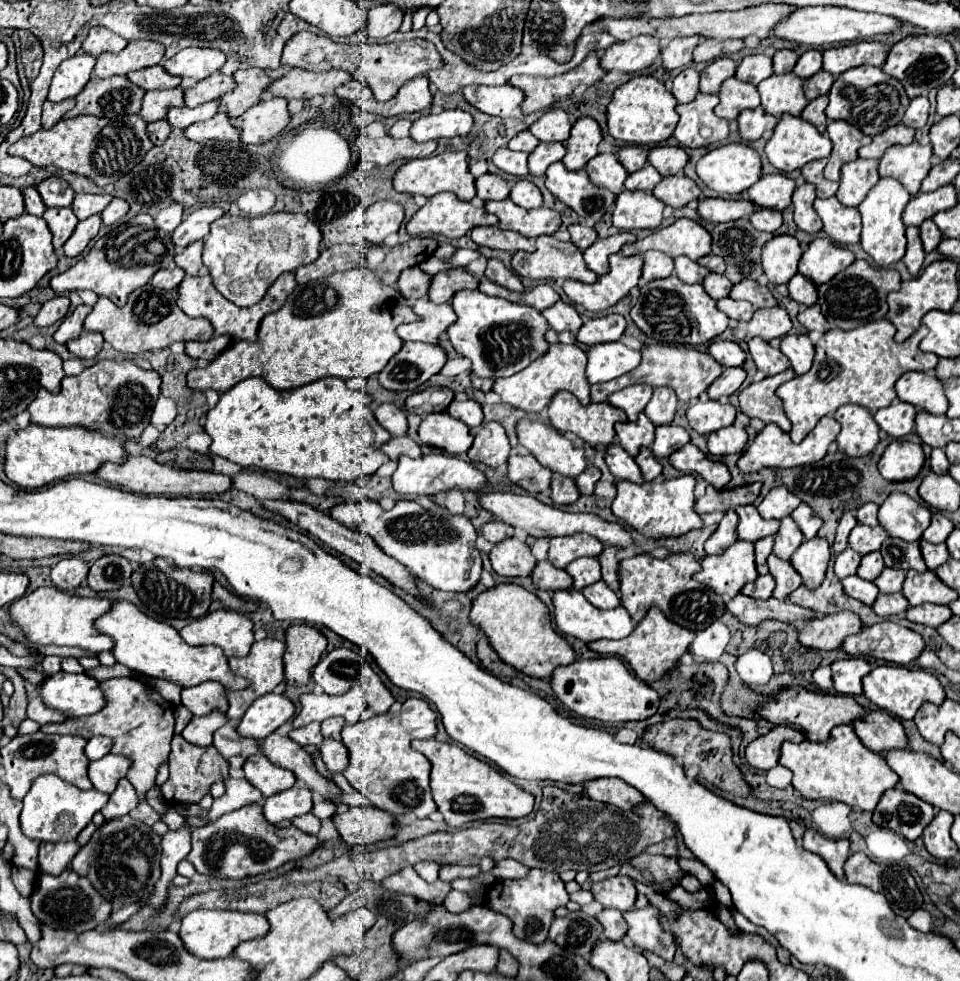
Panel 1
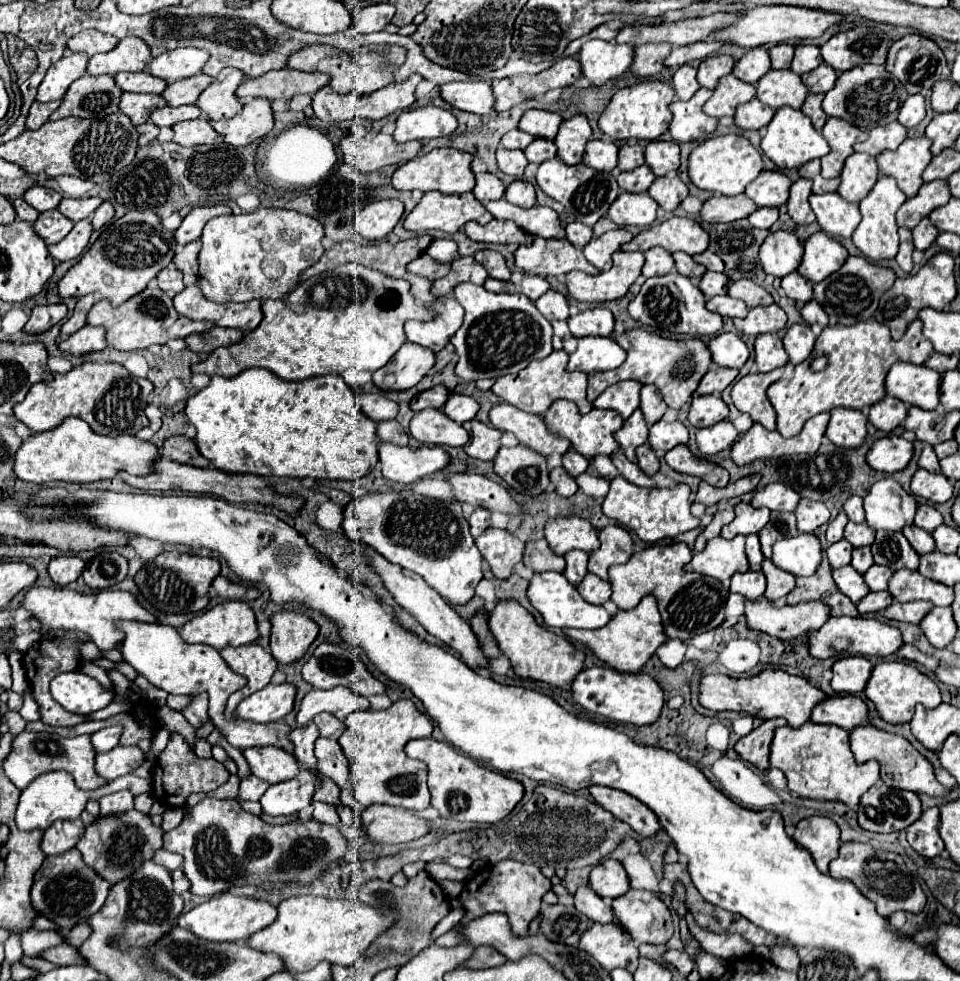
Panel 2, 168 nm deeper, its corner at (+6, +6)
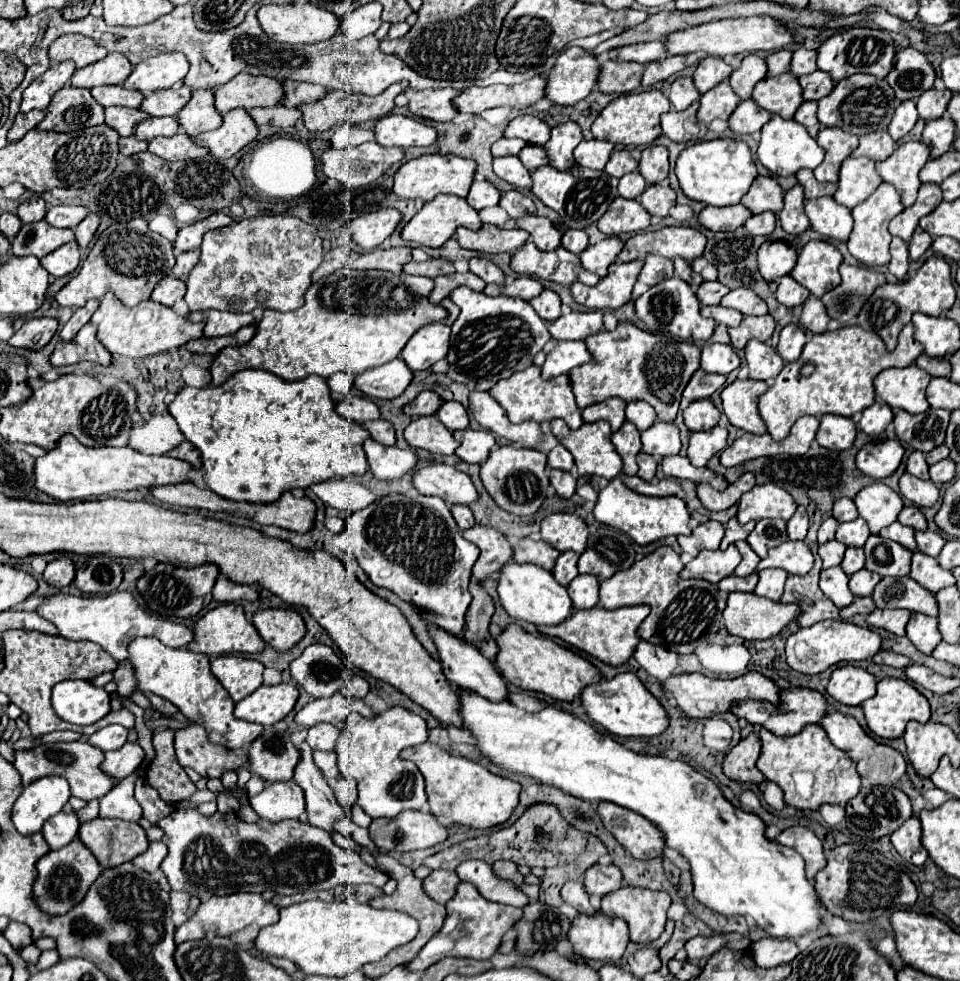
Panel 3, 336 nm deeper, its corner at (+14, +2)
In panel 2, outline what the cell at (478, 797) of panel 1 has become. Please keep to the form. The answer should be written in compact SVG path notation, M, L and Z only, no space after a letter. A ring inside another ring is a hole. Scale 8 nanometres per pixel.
M418 738L406 744L410 758L422 760L428 766L428 788L432 794L432 806L438 808L442 818L454 818L458 822L484 822L496 824L504 820L524 796L524 786L496 770L476 764L472 758L460 754L448 742L434 738Z

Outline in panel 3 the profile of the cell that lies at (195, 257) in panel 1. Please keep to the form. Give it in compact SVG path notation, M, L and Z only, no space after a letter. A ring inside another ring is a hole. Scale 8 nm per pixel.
M190 250L190 252L182 252L178 258L176 258L176 266L172 268L172 274L180 280L188 280L188 274L190 270L198 264L200 260L200 250Z

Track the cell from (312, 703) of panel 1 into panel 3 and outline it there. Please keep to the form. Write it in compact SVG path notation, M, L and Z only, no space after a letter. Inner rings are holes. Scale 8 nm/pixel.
M336 692L330 698L318 698L318 700L310 700L298 714L296 714L296 722L302 726L314 726L320 722L328 722L334 724L338 728L344 726L346 716L350 712L358 712L364 718L372 718L374 710L360 698L350 698L350 696L342 696L340 692Z

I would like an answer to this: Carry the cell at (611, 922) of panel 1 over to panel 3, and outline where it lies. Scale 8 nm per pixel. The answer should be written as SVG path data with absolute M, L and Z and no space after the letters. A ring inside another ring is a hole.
M574 880L574 882L568 882L564 888L562 888L562 898L564 902L568 902L570 906L574 906L578 912L582 914L588 914L592 916L596 910L590 906L588 902L588 892L584 890L584 884Z

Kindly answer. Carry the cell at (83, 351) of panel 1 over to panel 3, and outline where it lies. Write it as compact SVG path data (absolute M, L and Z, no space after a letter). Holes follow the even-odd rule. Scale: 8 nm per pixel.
M86 324L74 340L58 346L50 358L52 366L68 366L68 364L84 362L84 360L90 360L102 366L112 364L110 352L106 352L106 348L96 338L94 324Z

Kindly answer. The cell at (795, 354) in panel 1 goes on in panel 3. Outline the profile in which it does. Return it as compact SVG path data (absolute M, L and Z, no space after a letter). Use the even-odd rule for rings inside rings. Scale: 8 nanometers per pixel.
M788 324L780 332L780 342L778 342L776 350L784 362L794 362L794 360L798 360L804 344L806 344L804 330L798 324Z

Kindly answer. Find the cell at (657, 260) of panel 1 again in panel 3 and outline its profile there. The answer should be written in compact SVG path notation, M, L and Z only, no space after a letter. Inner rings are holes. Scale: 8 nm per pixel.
M650 254L644 260L644 268L642 268L638 280L648 284L648 286L654 286L654 284L658 284L658 282L662 282L666 278L672 278L672 274L674 274L672 260L662 258L658 254Z

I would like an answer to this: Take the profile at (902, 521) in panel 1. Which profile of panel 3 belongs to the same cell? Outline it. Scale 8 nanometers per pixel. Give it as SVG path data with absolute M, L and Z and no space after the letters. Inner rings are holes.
M874 482L870 486L864 486L856 494L854 504L858 508L860 518L868 522L872 534L878 534L882 528L890 526L902 510L900 494L888 488L884 482Z

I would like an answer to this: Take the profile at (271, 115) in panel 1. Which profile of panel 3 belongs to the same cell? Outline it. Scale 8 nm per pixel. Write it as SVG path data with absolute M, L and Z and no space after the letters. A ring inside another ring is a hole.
M242 108L230 110L224 116L224 122L218 130L204 132L194 142L198 146L206 146L212 156L216 158L232 158L236 152L240 152L246 144L250 144L258 134L258 128L250 114Z

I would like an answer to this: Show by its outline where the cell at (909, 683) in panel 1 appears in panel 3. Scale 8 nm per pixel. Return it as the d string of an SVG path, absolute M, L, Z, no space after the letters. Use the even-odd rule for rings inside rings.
M886 678L882 682L878 682L878 692L874 698L866 700L866 704L862 704L862 710L866 714L866 724L868 728L880 736L880 738L900 738L904 734L904 728L910 720L916 722L928 722L930 720L930 704L928 700L906 680L898 680L898 678Z

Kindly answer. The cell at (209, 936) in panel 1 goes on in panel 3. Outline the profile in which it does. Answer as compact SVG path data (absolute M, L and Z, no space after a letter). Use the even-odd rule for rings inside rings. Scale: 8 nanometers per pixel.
M230 894L230 896L214 896L208 902L200 904L198 912L186 920L182 926L176 928L176 944L182 944L186 940L200 940L204 934L214 932L218 936L230 936L250 924L256 924L258 928L270 926L278 920L278 906L264 900L262 894Z

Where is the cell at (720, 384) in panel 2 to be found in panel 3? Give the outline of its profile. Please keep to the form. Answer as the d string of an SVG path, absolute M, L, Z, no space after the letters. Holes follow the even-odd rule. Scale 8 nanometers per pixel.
M696 370L684 390L684 398L690 402L710 398L718 388L724 386L724 382L726 382L726 376L722 374L708 374L704 370Z

